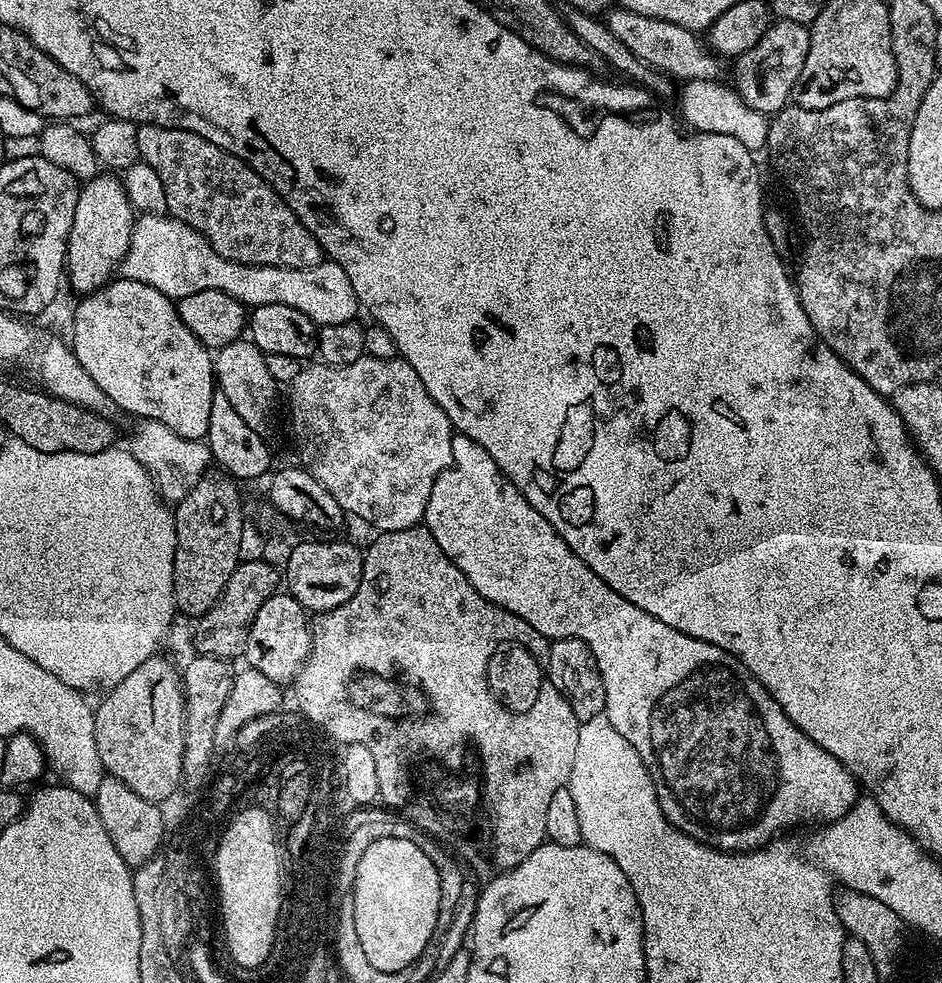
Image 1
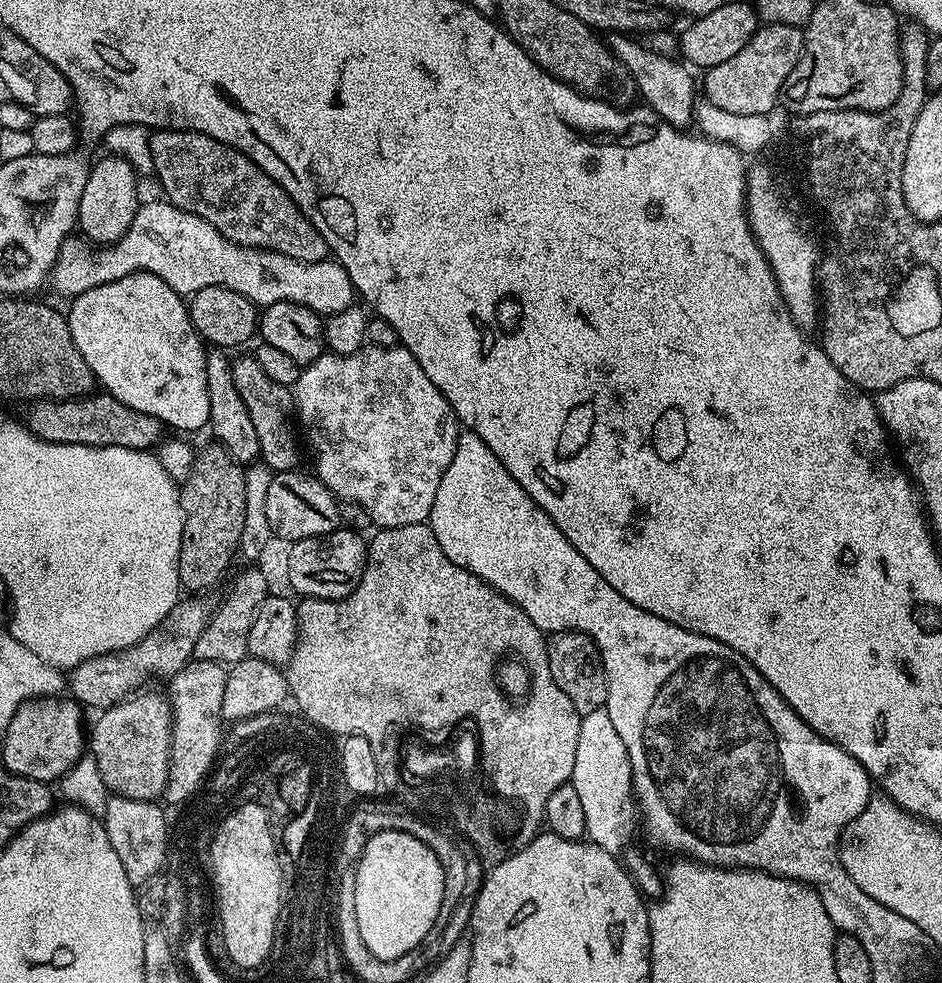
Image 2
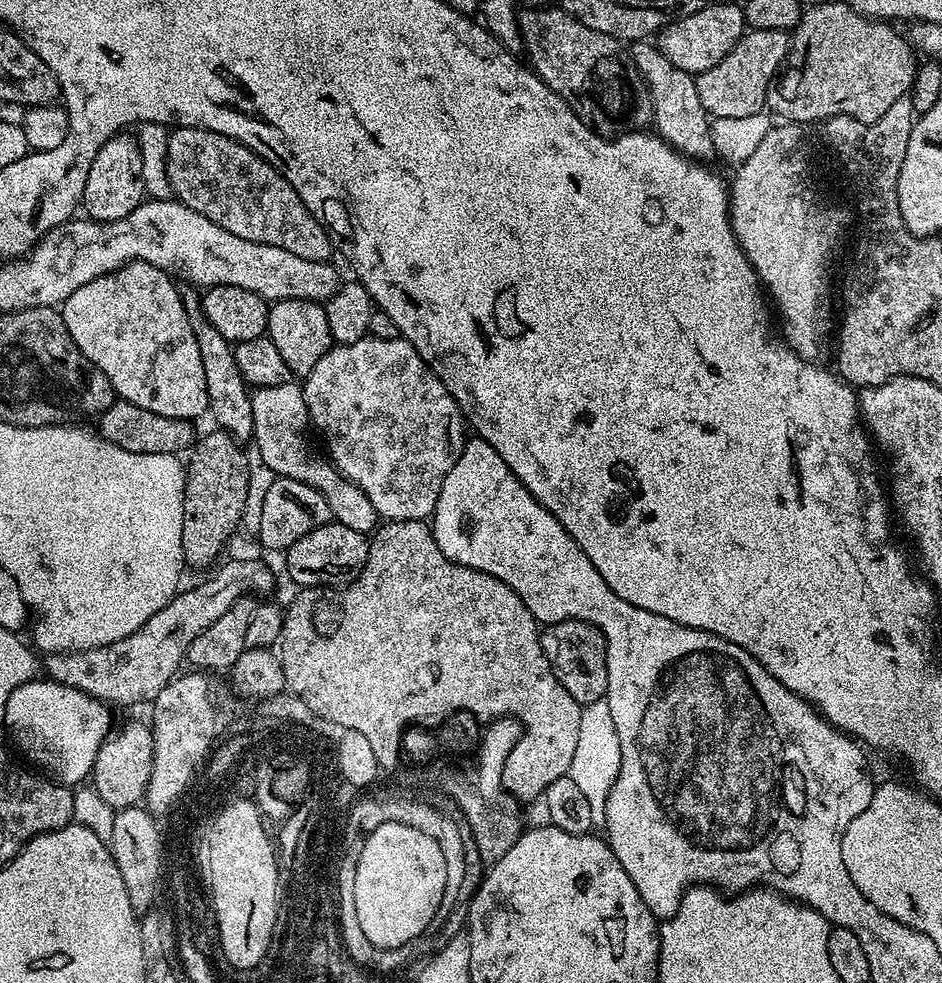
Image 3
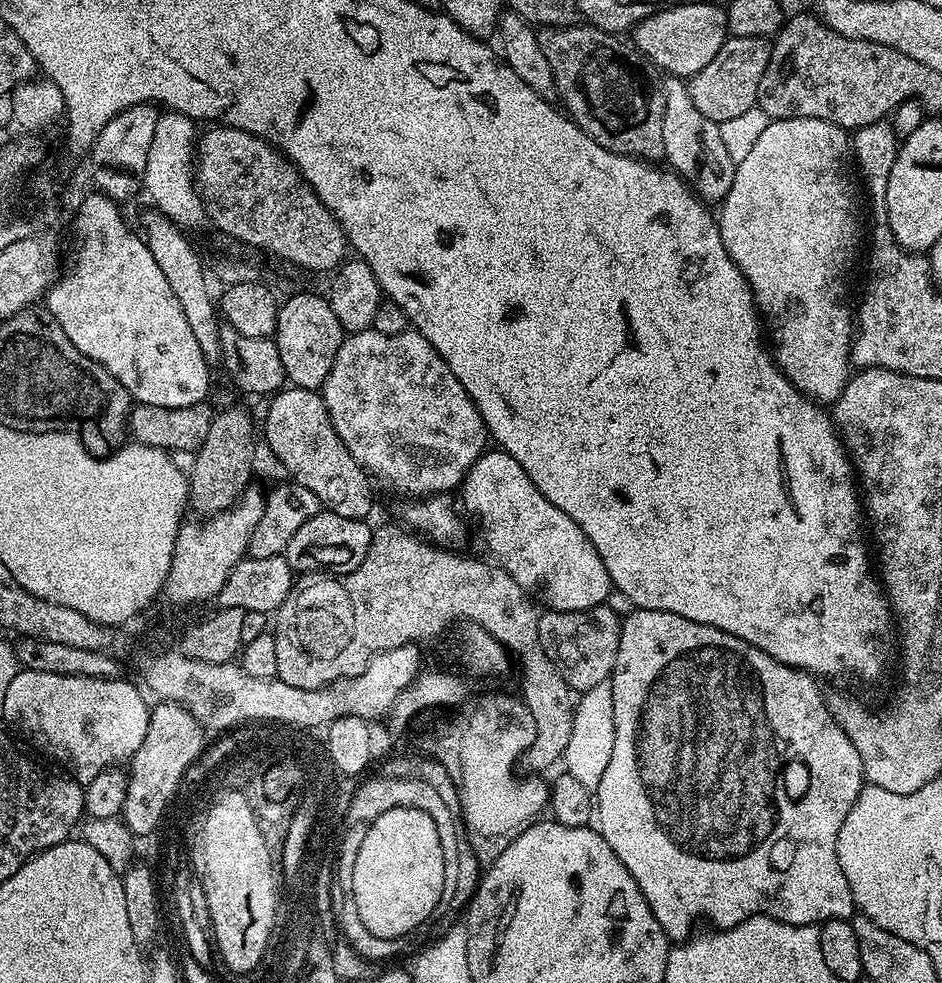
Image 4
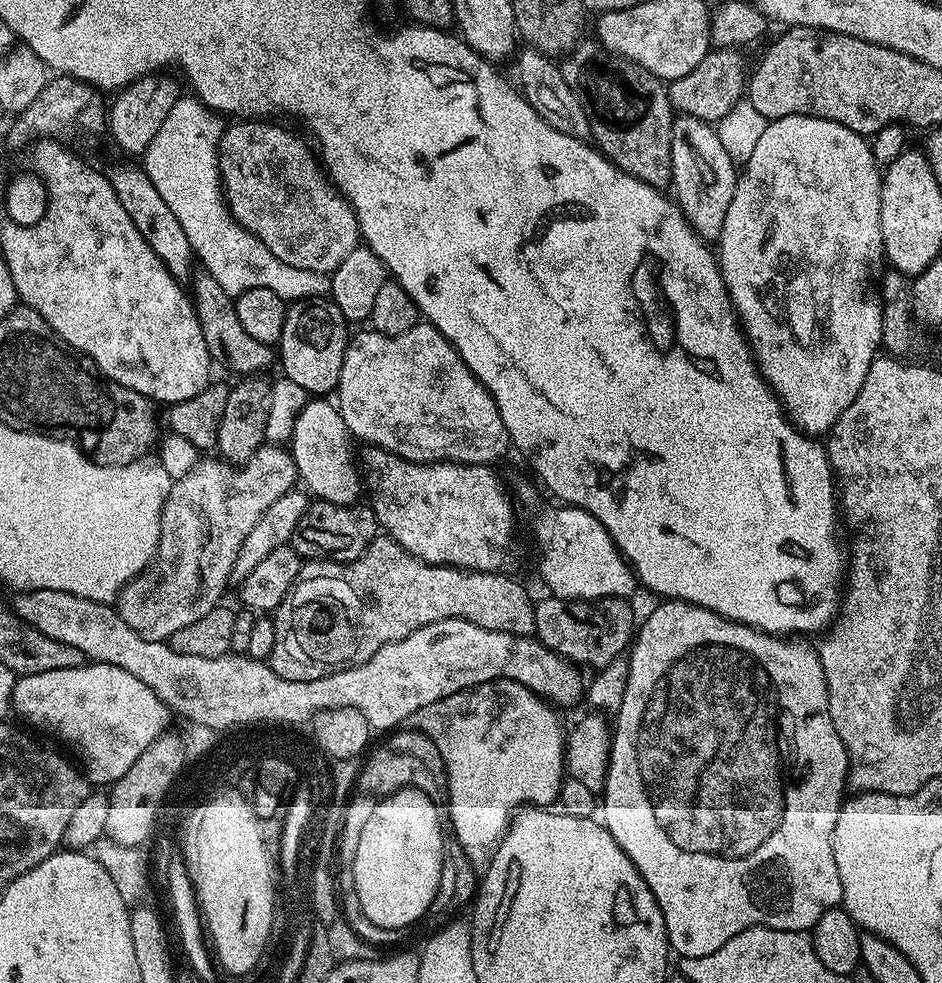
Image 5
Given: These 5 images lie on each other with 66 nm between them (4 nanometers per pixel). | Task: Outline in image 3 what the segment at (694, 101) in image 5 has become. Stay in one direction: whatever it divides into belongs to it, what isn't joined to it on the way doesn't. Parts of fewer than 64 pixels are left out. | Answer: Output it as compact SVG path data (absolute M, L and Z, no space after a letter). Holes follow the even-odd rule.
M757 28L745 31L734 50L730 50L730 54L726 54L718 66L710 66L710 70L696 76L698 98L702 98L702 106L709 117L747 118L750 114L765 111L768 90L787 61L789 47L788 32Z

